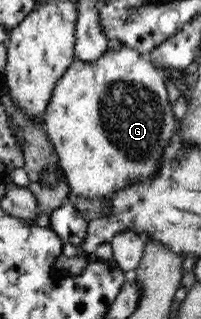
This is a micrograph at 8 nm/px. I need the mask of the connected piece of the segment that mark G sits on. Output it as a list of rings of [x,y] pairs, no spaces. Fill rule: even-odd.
[[[122,46],[120,50],[107,49],[103,56],[99,57],[96,61],[81,61],[81,59],[74,60],[67,70],[57,79],[55,83],[52,97],[47,103],[47,108],[44,114],[44,123],[46,124],[46,133],[49,135],[49,141],[59,157],[59,167],[63,169],[65,177],[67,177],[67,183],[69,183],[70,195],[87,197],[87,199],[97,198],[103,199],[109,198],[115,191],[122,189],[125,185],[132,183],[133,181],[142,181],[148,179],[159,167],[157,164],[161,162],[161,154],[163,154],[163,148],[167,148],[170,143],[171,137],[174,133],[174,126],[176,120],[174,119],[174,109],[167,97],[167,87],[165,87],[166,77],[164,71],[161,68],[151,62],[149,57],[141,55],[139,51],[131,49],[129,47]]]

